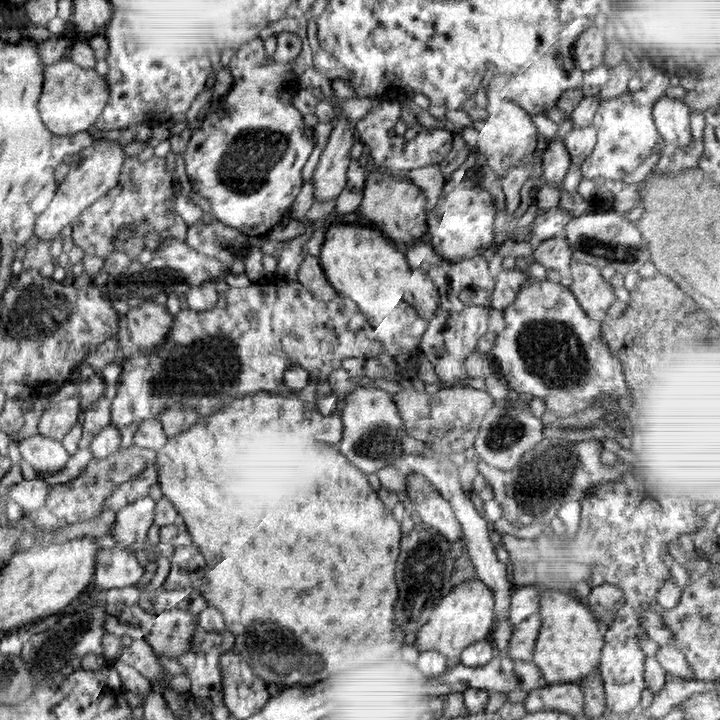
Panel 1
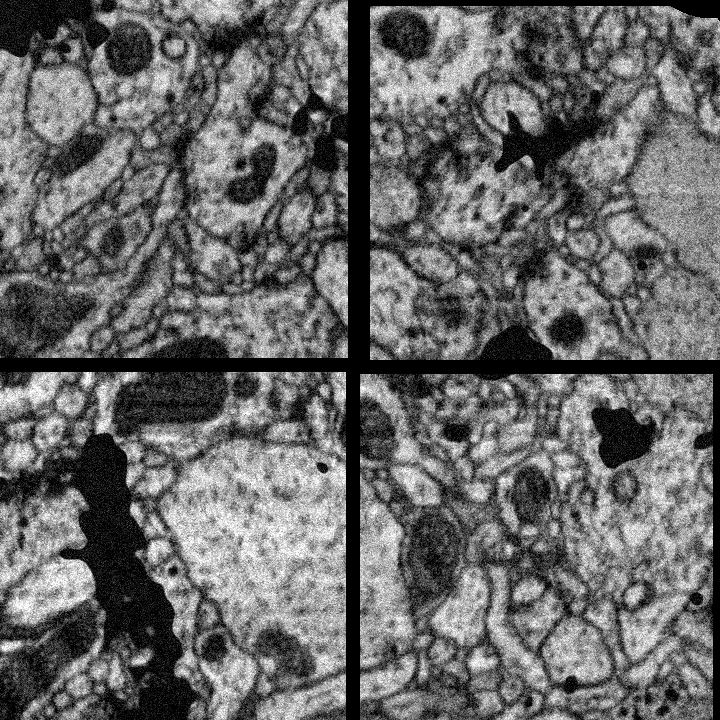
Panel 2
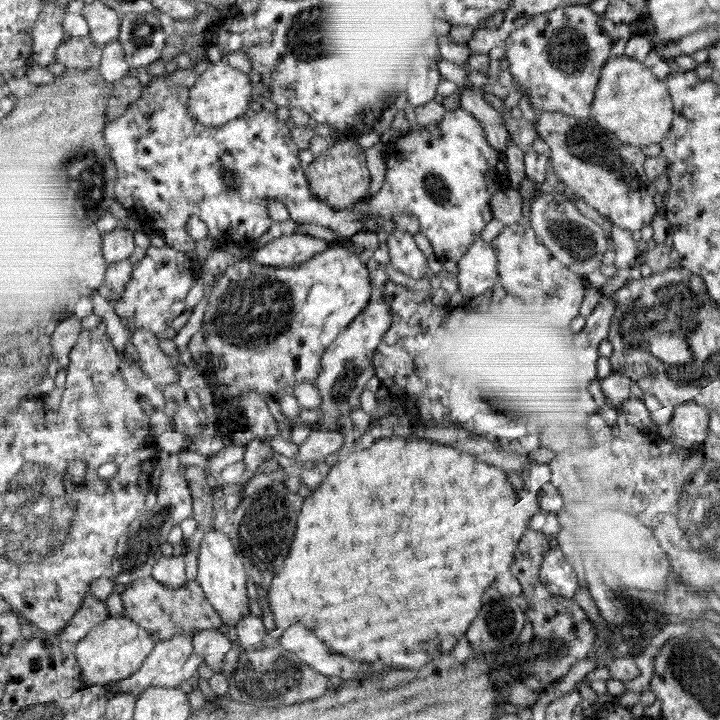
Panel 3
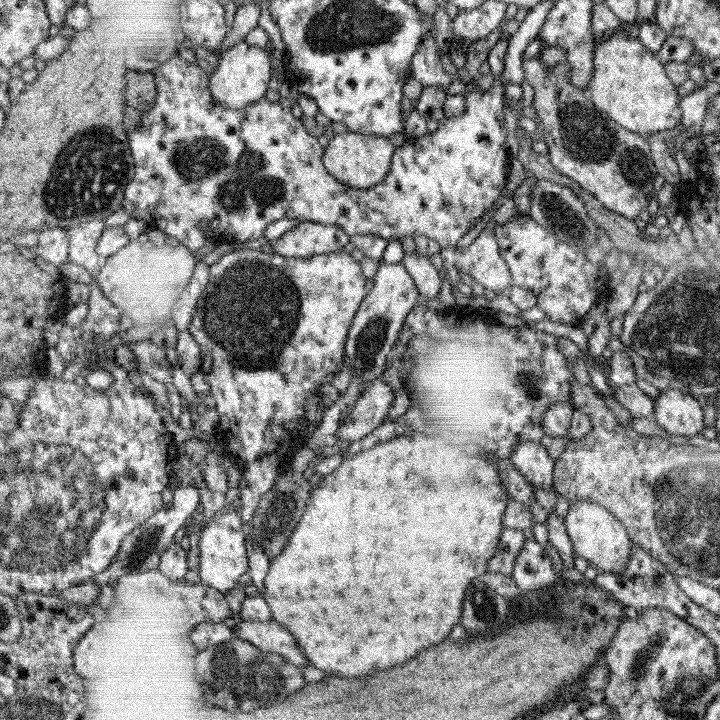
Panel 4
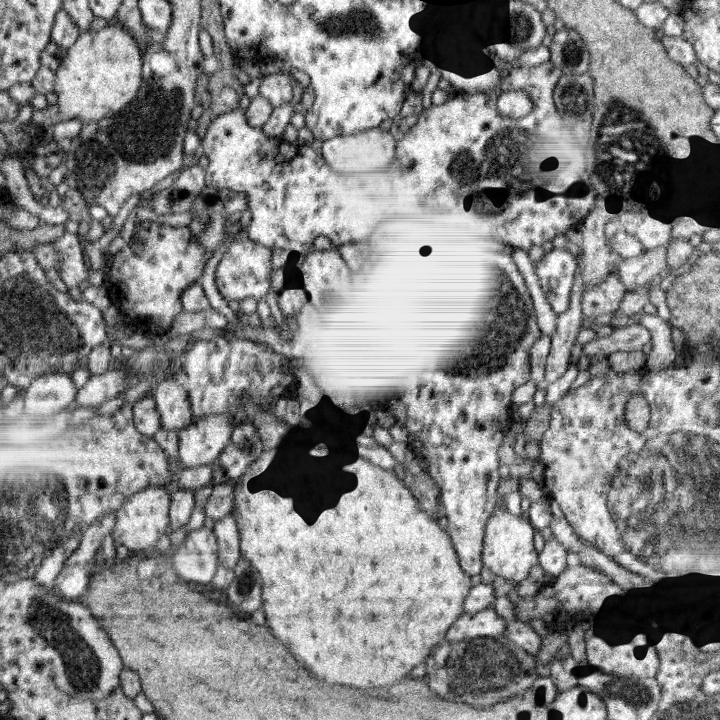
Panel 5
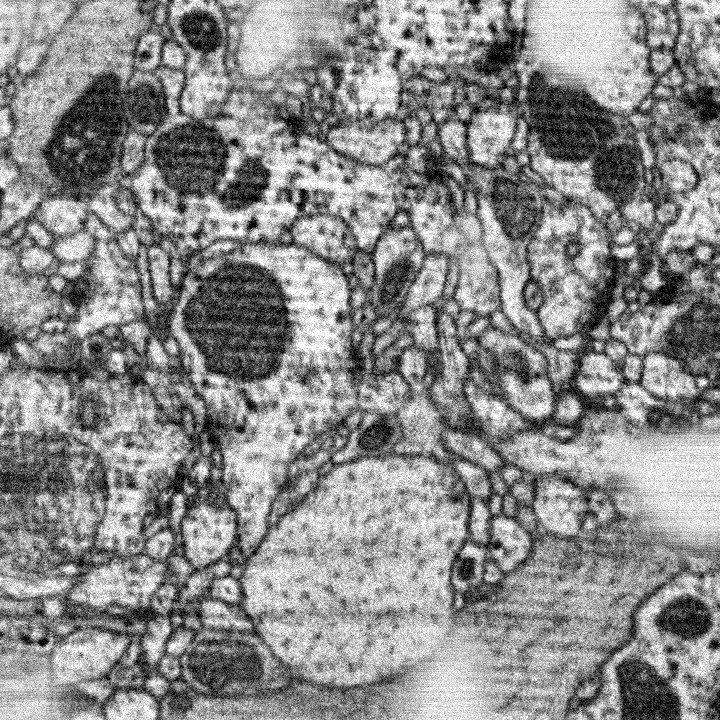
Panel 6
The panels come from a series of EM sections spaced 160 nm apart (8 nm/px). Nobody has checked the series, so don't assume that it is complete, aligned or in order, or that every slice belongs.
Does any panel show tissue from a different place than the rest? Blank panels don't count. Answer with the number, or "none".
none

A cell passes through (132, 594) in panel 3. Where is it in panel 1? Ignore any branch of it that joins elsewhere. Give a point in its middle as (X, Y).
(520, 646)

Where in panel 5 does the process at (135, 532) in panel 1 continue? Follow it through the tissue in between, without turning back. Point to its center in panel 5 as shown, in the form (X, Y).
(200, 442)

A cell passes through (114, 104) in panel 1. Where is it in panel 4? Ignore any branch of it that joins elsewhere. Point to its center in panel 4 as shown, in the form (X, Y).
(569, 26)

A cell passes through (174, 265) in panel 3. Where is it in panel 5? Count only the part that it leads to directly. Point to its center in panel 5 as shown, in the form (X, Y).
(554, 273)

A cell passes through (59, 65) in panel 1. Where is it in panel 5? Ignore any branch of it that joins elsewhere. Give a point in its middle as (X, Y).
(99, 73)

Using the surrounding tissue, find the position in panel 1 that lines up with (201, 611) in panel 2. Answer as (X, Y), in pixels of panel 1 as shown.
(208, 611)

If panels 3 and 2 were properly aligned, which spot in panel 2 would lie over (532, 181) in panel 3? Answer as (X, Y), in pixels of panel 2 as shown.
(164, 173)

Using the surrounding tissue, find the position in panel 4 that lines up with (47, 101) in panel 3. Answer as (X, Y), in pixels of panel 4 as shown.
(58, 96)

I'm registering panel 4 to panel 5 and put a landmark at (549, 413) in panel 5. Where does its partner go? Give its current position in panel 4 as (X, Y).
(170, 413)

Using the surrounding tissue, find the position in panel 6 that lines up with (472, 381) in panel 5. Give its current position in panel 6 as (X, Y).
(247, 381)

